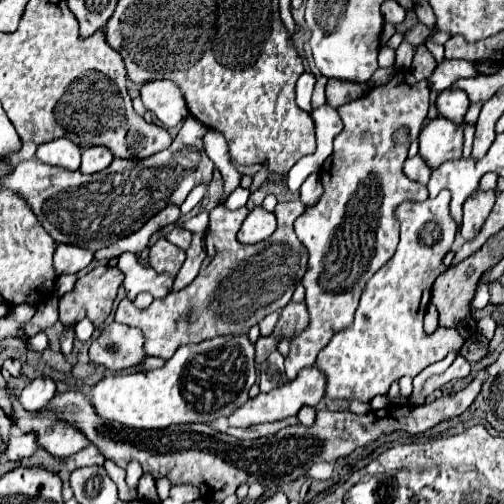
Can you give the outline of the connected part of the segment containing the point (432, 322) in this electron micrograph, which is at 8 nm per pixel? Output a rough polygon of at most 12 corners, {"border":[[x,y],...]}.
{"border":[[429,304],[424,317],[424,330],[431,334],[438,327],[438,312]]}

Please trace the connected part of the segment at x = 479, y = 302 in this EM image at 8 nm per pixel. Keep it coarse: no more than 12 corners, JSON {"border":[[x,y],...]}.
{"border":[[480,282],[472,300],[472,310],[490,302],[488,282]]}

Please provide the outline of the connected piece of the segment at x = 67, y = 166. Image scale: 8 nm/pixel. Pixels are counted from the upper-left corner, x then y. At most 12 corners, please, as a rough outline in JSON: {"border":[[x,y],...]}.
{"border":[[70,138],[40,144],[36,156],[64,170],[80,168]]}

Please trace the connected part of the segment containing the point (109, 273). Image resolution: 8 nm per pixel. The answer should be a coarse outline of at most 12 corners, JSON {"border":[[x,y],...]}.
{"border":[[98,266],[60,298],[60,322],[100,328],[124,274]]}

